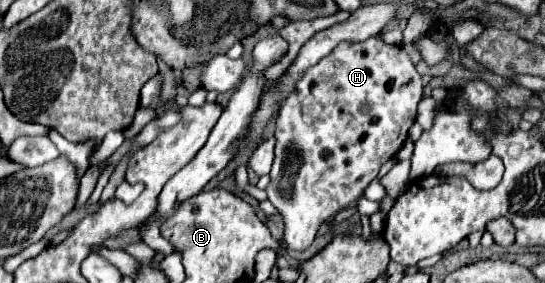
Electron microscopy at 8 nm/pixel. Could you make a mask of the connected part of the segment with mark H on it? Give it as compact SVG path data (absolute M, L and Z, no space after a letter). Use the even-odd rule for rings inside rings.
M373 36L373 38L369 38L369 40L365 40L365 42L357 42L357 44L347 44L347 42L343 42L343 44L337 46L327 58L323 58L319 64L315 64L313 68L309 68L309 70L305 72L303 80L299 80L295 92L289 94L289 98L283 102L283 106L281 106L281 110L279 110L279 114L277 114L277 120L275 120L275 122L277 122L277 130L275 130L275 138L277 138L275 162L273 162L273 168L271 168L271 184L267 186L267 194L269 194L271 204L273 204L273 206L281 212L281 216L283 216L283 222L285 222L285 242L287 242L287 248L289 248L289 250L301 252L301 250L309 248L311 242L313 242L313 238L315 238L315 234L317 234L317 230L319 230L319 226L321 226L327 218L331 218L331 216L335 216L337 212L345 210L349 204L355 204L355 202L363 196L363 192L365 192L365 188L369 186L369 182L371 182L373 178L377 178L379 168L381 168L389 158L393 158L393 156L399 152L399 148L403 146L403 142L405 142L405 138L407 138L407 132L409 132L411 124L415 122L417 104L421 102L421 98L423 98L421 74L415 70L415 66L413 66L413 62L411 62L409 54L407 54L401 46L385 44L381 36ZM317 102L323 106L323 110L321 110L319 118L315 116L315 118L311 120L309 108L311 108L311 106L317 106Z

